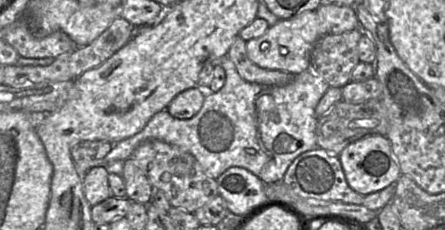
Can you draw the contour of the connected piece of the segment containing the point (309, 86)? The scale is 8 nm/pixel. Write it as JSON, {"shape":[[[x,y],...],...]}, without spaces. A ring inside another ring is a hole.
{"shape":[[[227,56],[211,62],[214,66],[220,65],[225,70],[225,84],[219,91],[205,96],[203,105],[197,114],[189,119],[178,119],[166,109],[157,112],[140,132],[115,143],[111,151],[101,160],[100,166],[105,167],[108,173],[122,176],[123,161],[128,159],[144,141],[157,139],[193,155],[205,174],[213,179],[218,178],[230,167],[242,167],[268,185],[282,181],[288,167],[300,154],[318,148],[315,135],[317,124],[315,109],[329,88],[329,85],[320,76],[308,68],[301,74],[294,75],[292,81],[285,86],[265,86],[242,79]]]}

